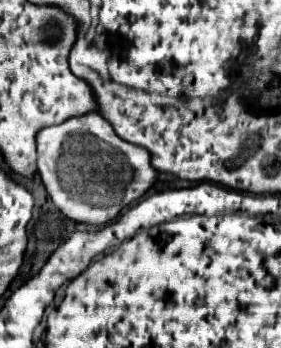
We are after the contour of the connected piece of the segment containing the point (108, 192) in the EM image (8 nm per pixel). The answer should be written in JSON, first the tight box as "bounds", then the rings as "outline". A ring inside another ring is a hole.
{"bounds":[38,113,158,225],"outline":[[[98,113],[72,117],[62,125],[42,129],[38,133],[38,173],[58,211],[76,223],[88,225],[106,225],[116,219],[158,177],[150,161],[150,151],[120,139]]]}

